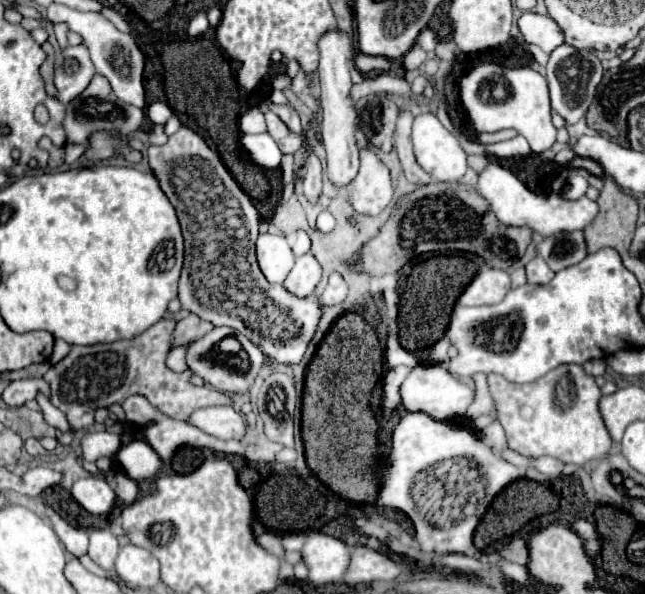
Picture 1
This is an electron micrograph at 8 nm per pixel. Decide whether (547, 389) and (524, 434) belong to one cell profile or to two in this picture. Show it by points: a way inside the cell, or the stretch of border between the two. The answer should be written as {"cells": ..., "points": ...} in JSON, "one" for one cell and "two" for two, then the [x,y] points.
{"cells":"one","points":[[533,435]]}

